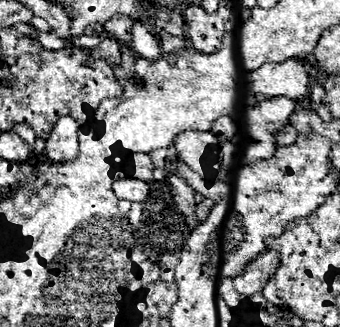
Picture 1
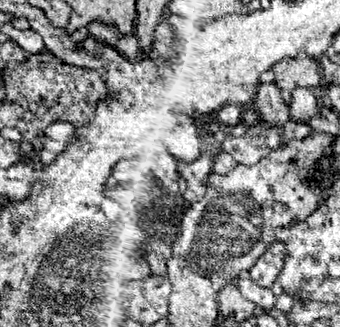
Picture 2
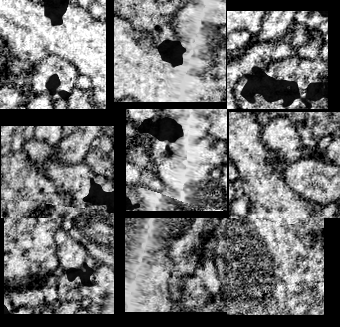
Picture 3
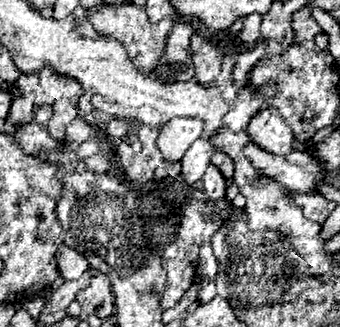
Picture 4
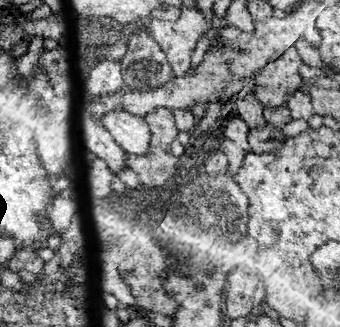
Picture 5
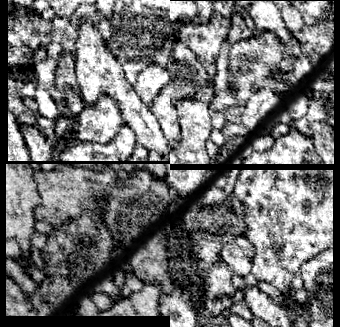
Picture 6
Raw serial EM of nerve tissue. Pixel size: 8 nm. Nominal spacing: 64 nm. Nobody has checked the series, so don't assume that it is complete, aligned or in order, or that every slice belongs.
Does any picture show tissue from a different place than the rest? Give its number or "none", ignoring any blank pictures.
none

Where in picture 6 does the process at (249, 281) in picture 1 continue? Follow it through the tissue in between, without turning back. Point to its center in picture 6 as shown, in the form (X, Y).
(238, 257)

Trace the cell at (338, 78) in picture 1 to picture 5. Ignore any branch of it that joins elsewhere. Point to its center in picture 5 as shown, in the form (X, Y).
(332, 102)

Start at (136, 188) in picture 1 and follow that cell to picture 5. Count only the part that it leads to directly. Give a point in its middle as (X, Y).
(98, 179)

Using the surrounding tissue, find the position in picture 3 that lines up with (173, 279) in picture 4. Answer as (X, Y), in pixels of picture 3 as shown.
(179, 274)

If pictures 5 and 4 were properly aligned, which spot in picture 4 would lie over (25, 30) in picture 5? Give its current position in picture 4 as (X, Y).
(333, 34)

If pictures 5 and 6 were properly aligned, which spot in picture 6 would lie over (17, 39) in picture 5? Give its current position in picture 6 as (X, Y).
(21, 40)

